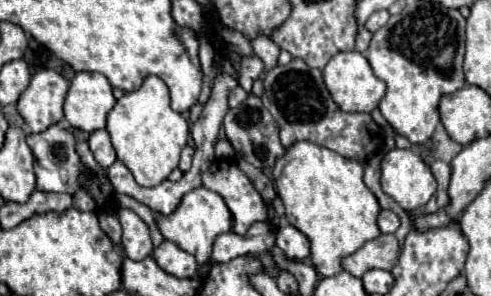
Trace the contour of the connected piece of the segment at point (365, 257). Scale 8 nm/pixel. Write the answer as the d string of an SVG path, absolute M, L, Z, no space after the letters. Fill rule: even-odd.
M381 234L379 238L365 242L355 254L343 260L343 270L361 278L371 268L391 270L401 254L401 244L395 234Z

